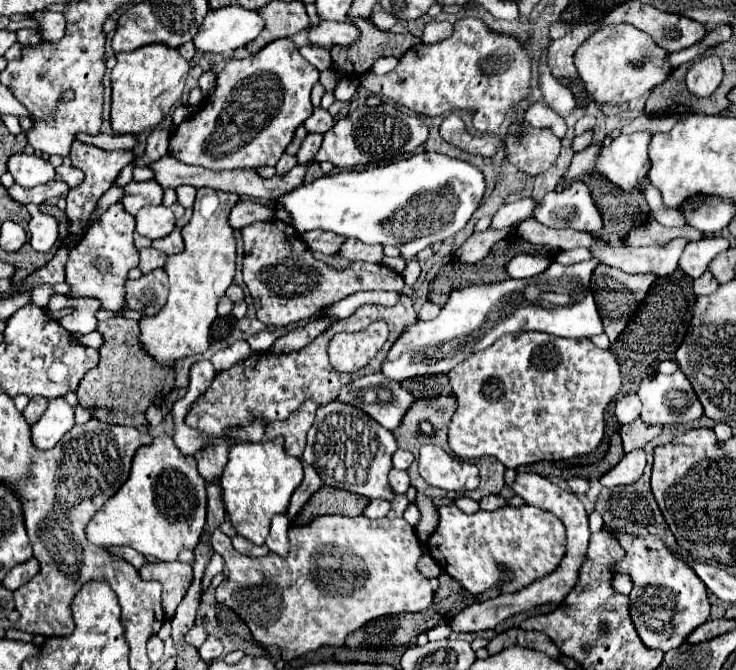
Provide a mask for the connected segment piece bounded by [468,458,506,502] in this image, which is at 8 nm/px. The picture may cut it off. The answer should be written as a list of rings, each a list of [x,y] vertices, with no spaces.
[[[496,458],[488,460],[476,460],[476,466],[480,470],[480,486],[472,492],[468,492],[468,498],[482,500],[488,494],[498,494],[504,488],[504,464]]]

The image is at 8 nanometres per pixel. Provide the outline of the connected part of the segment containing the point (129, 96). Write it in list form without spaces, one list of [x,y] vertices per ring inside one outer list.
[[[146,44],[144,48],[116,54],[116,66],[112,70],[112,130],[114,134],[138,134],[142,130],[158,126],[166,114],[172,110],[174,102],[180,100],[184,92],[184,82],[190,72],[190,62],[176,50],[166,44]]]

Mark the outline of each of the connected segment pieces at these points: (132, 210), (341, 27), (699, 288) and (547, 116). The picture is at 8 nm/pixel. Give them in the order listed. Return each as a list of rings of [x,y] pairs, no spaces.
[[[132,180],[130,184],[124,186],[124,196],[120,202],[124,210],[134,216],[142,206],[162,204],[162,186],[156,180],[148,180],[148,182]]]
[[[320,22],[308,28],[308,40],[312,46],[332,48],[336,44],[352,44],[358,38],[358,28],[352,22]]]
[[[704,272],[698,280],[694,280],[694,294],[696,294],[696,296],[712,294],[716,288],[718,288],[718,282],[712,278],[710,272]]]
[[[534,102],[526,108],[526,122],[536,128],[550,128],[554,130],[558,138],[566,136],[566,122],[556,112],[552,112],[548,106],[540,102]]]

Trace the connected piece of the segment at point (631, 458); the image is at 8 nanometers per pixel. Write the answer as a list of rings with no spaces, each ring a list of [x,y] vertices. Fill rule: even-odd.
[[[634,450],[634,452],[626,452],[624,458],[608,472],[600,478],[600,484],[606,488],[612,486],[620,486],[620,484],[632,484],[636,482],[646,466],[646,454],[644,450]]]

